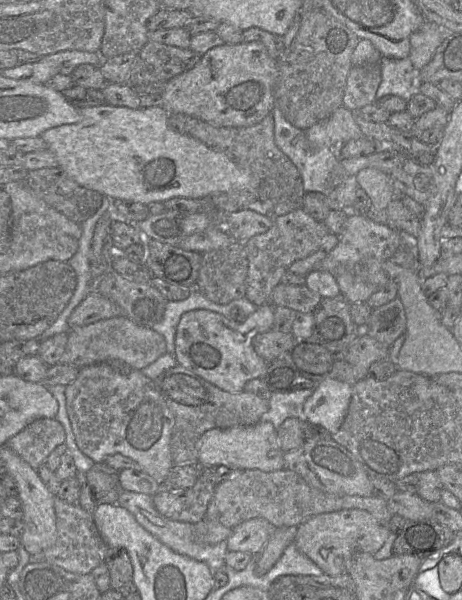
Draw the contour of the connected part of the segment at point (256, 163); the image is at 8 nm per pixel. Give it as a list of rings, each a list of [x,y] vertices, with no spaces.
[[[169,114],[170,127],[192,136],[213,150],[223,152],[239,168],[251,175],[251,189],[214,193],[209,200],[220,211],[232,213],[252,210],[271,219],[302,208],[305,191],[302,178],[293,162],[277,147],[274,141],[274,119],[268,114],[259,123],[249,127],[216,127],[192,116]]]

